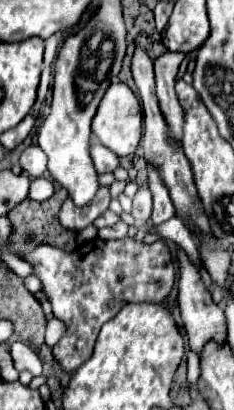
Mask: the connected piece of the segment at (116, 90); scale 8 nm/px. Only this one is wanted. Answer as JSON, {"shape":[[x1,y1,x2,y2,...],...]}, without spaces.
{"shape":[[112,82,106,90,100,108,92,120,92,132,116,156,130,156,136,152,142,138,142,108,134,92,124,82]]}

